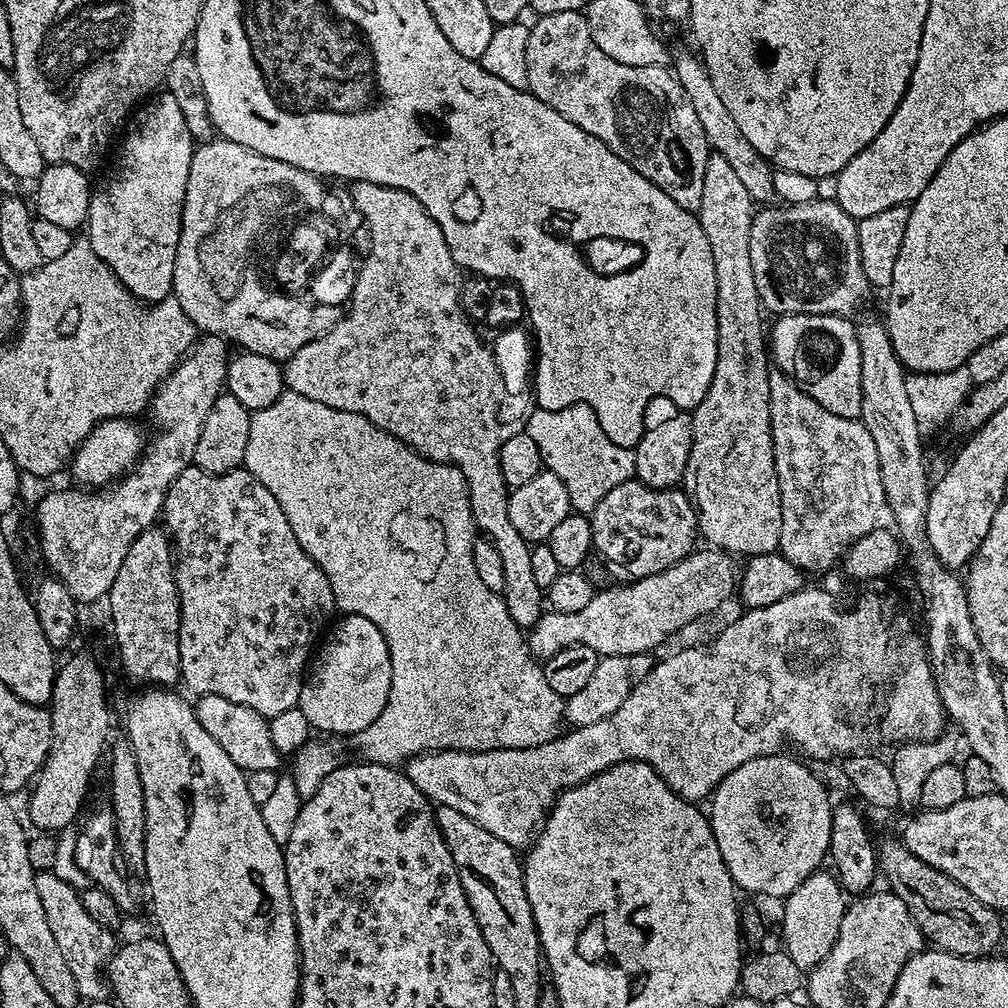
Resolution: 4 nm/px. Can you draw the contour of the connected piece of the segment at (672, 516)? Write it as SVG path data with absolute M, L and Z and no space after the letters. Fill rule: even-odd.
M630 479L615 486L605 494L590 513L592 521L592 547L597 553L601 552L612 564L625 568L629 577L639 578L658 574L678 561L683 560L693 551L695 540L698 540L698 525L696 522L696 505L687 491L675 488L651 488L641 480Z

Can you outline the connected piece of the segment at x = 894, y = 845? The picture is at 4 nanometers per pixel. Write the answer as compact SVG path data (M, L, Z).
M903 839L879 841L878 872L885 880L887 891L892 892L902 902L906 902L906 910L920 927L925 941L932 940L941 952L953 952L956 956L987 956L995 953L1000 944L1000 935L1004 928L1000 925L1001 913L995 908L986 906L966 890L954 878L942 874L934 866L922 862L918 854L914 854L904 845Z

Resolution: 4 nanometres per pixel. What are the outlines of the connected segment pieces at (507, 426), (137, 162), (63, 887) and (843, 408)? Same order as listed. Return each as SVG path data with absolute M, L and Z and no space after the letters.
M416 208L416 216L412 216L412 236L408 236L408 228L404 228L404 236L392 236L392 260L384 264L384 268L388 268L388 276L392 276L392 296L376 296L376 292L368 288L372 280L368 280L368 272L364 272L364 280L356 280L350 303L336 325L319 339L298 349L283 365L284 382L289 392L302 394L302 398L314 398L314 402L322 402L322 406L330 406L334 410L358 414L401 440L420 456L439 464L453 464L462 470L462 478L466 478L468 487L472 520L502 557L506 577L502 595L510 610L510 618L514 618L519 628L527 630L540 617L542 589L532 573L532 548L510 522L510 490L502 478L498 454L509 438L525 431L534 409L534 396L531 391L510 394L506 390L502 374L495 364L493 349L481 337L481 341L476 337L475 330L464 317L464 308L460 305L461 269L450 254L450 246L446 246L446 238L438 222L434 222L430 214L420 216L420 210Z
M160 95L155 97L156 104L139 109L140 121L129 130L120 148L117 176L93 195L86 221L86 238L94 254L141 302L159 302L173 295L180 215L194 151L176 100Z
M49 870L36 876L36 889L42 898L42 910L50 922L50 930L62 954L69 960L70 974L74 974L81 997L88 1002L105 999L106 980L102 973L118 947L118 941L115 940L117 937L104 931L102 926L98 926L98 922L94 922L94 918L90 918L84 908L81 893L75 892L62 877L55 876L56 874Z
M825 314L822 316L781 315L770 328L770 352L778 363L779 371L787 372L807 392L814 402L826 406L830 414L857 419L862 410L862 358L856 337L857 325L851 319Z

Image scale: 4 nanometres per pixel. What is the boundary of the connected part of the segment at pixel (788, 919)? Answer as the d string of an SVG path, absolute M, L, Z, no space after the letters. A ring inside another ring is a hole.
M817 870L810 873L783 901L784 904L784 944L783 951L802 970L811 970L822 963L826 954L838 938L838 926L842 926L846 893L839 880L831 871Z

